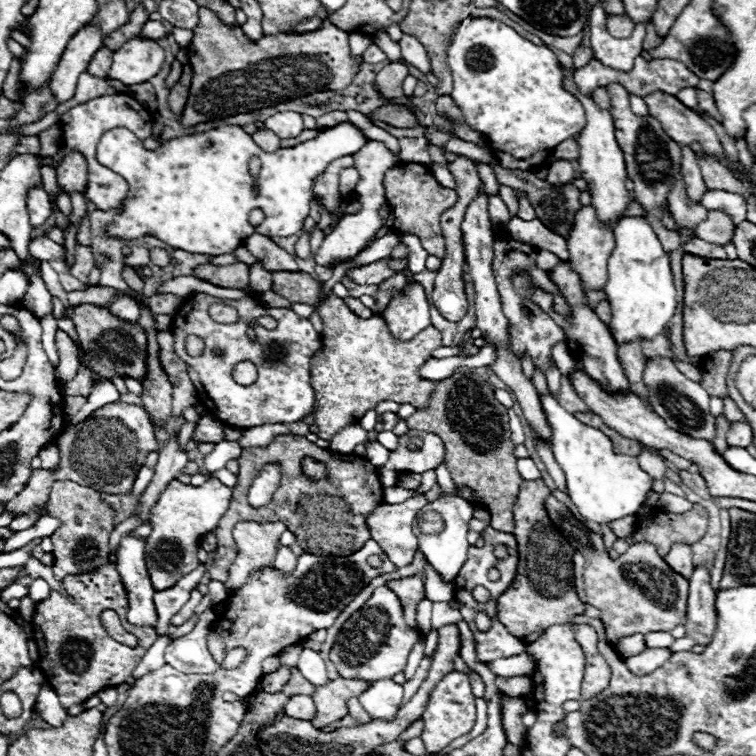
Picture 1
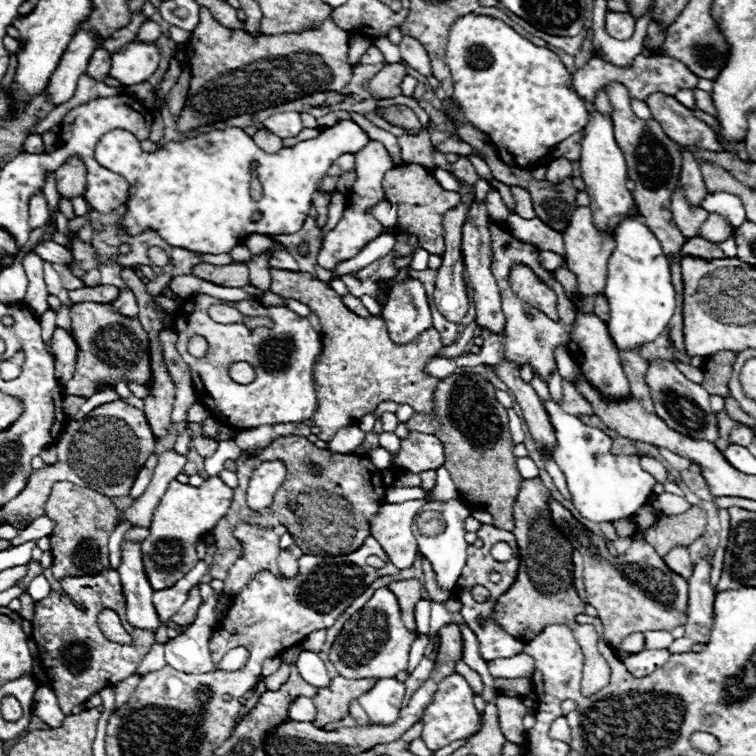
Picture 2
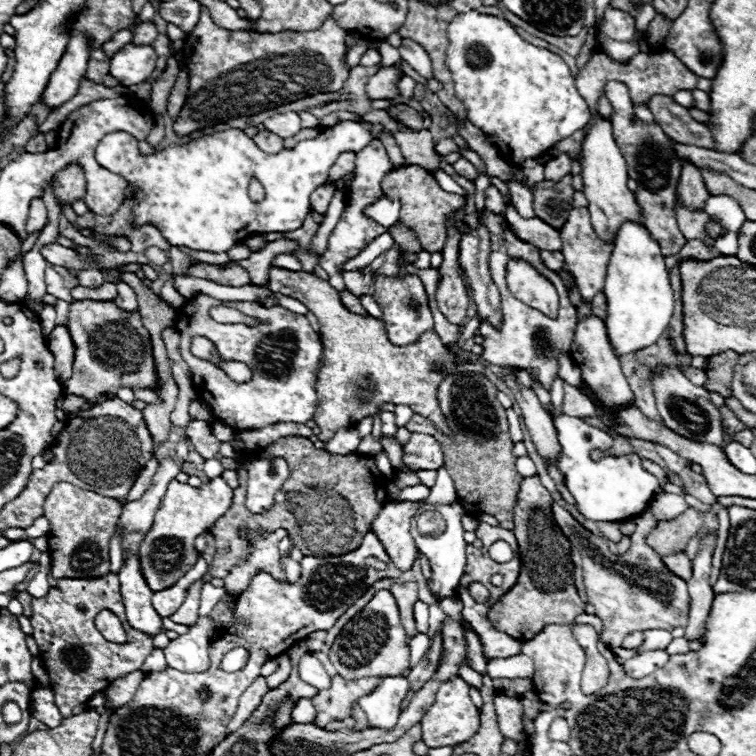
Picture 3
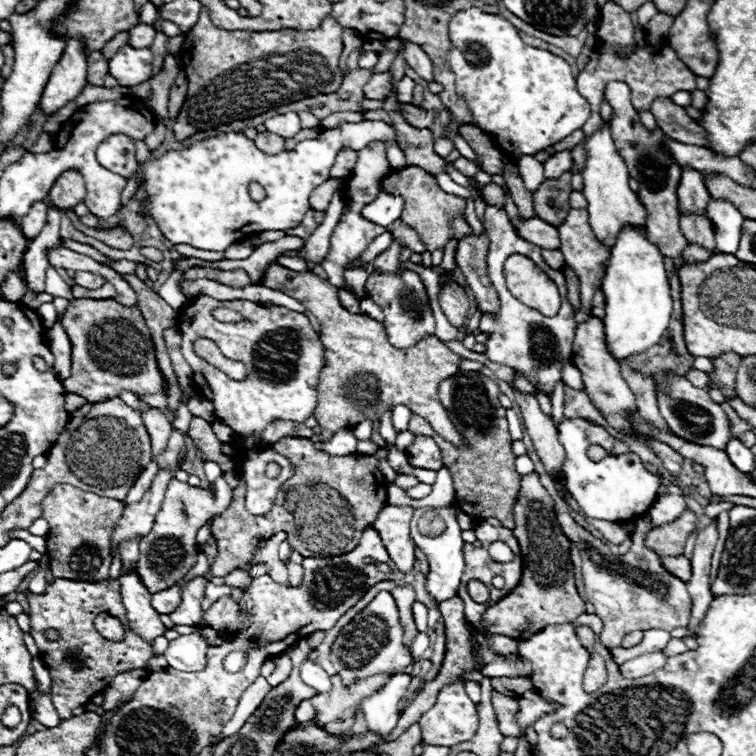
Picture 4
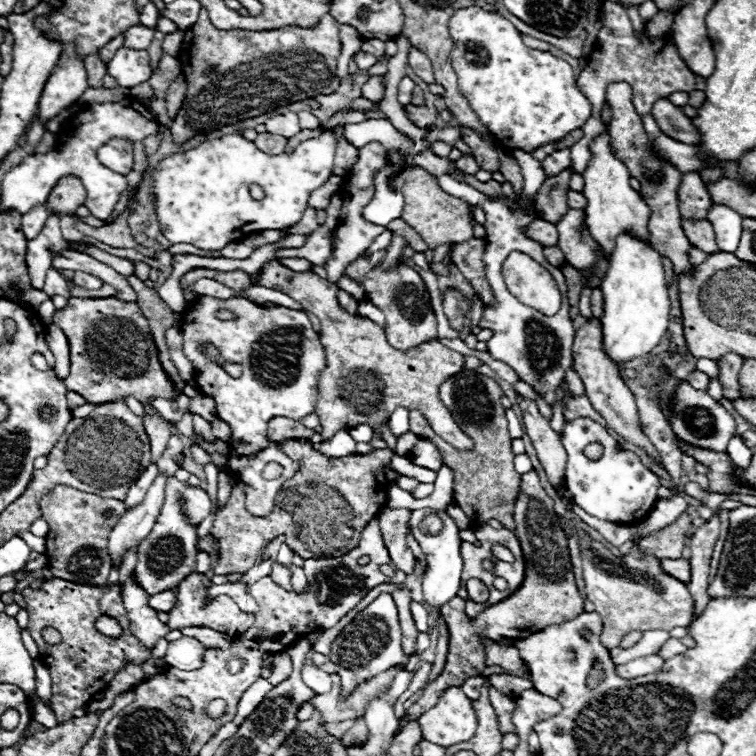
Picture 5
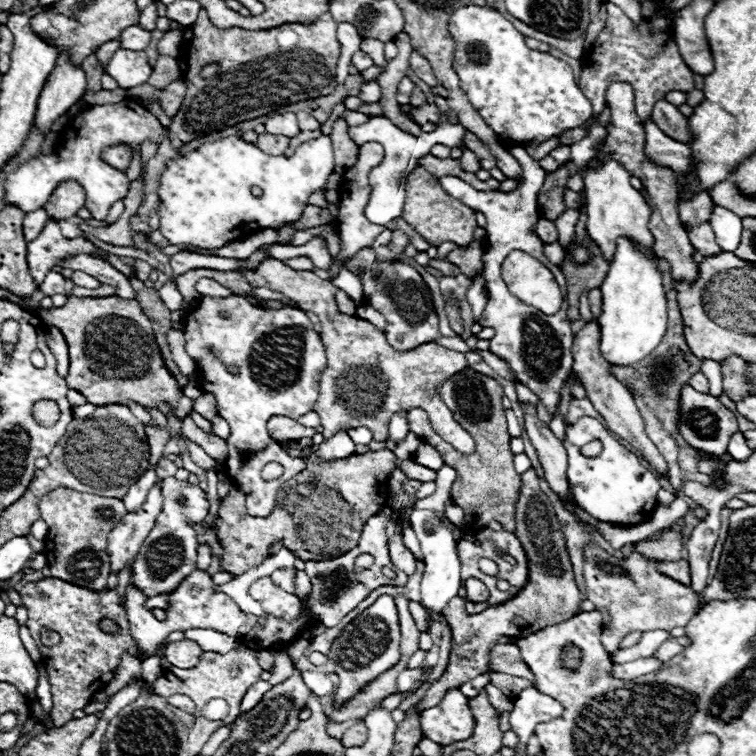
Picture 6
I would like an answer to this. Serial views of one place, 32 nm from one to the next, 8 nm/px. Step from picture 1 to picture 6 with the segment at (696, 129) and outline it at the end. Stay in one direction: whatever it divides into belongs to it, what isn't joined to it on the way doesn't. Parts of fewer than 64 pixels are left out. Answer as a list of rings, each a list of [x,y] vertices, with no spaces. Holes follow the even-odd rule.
[[[658,100],[654,104],[652,120],[666,136],[670,136],[678,142],[692,142],[694,140],[690,134],[690,128],[688,128],[688,118],[678,110],[678,106],[674,106],[666,100]]]

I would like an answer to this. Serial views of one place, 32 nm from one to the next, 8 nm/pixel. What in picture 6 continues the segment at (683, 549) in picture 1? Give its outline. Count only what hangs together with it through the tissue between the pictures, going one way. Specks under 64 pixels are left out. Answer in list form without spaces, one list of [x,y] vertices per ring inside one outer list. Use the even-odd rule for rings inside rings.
[[[676,560],[676,562],[658,562],[658,570],[680,584],[690,584],[690,564],[686,560]]]

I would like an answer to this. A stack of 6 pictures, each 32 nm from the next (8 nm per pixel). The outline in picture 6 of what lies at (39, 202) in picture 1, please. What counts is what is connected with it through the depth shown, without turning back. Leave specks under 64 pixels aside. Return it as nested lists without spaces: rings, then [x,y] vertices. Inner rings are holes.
[[[38,208],[38,210],[34,210],[34,212],[28,212],[28,214],[24,216],[24,226],[22,226],[22,228],[24,228],[24,238],[26,238],[28,242],[34,240],[34,238],[42,232],[46,220],[48,220],[48,214],[46,214],[44,208]]]

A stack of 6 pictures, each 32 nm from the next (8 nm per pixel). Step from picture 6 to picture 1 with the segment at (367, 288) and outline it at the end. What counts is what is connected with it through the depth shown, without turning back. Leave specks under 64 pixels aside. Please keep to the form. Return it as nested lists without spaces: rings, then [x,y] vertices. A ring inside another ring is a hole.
[[[416,282],[408,284],[392,298],[382,318],[386,320],[394,338],[412,340],[418,332],[430,326],[430,312],[424,288]]]

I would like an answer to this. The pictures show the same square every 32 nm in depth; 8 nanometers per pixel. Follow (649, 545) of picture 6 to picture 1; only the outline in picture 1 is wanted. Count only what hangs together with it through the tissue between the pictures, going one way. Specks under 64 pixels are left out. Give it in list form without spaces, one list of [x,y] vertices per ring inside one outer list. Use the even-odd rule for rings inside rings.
[[[700,504],[684,514],[672,514],[664,510],[654,510],[652,518],[644,524],[636,524],[634,532],[626,538],[628,544],[646,540],[652,542],[660,556],[666,556],[674,542],[694,544],[708,530],[708,512]]]

